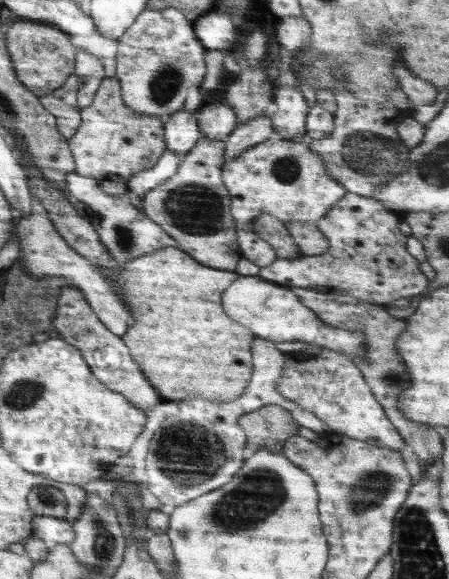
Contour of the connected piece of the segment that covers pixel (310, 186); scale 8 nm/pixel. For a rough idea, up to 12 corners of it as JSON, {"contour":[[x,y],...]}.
{"contour":[[269,139],[221,167],[242,257],[278,257],[261,213],[316,223],[345,195],[309,139]]}

